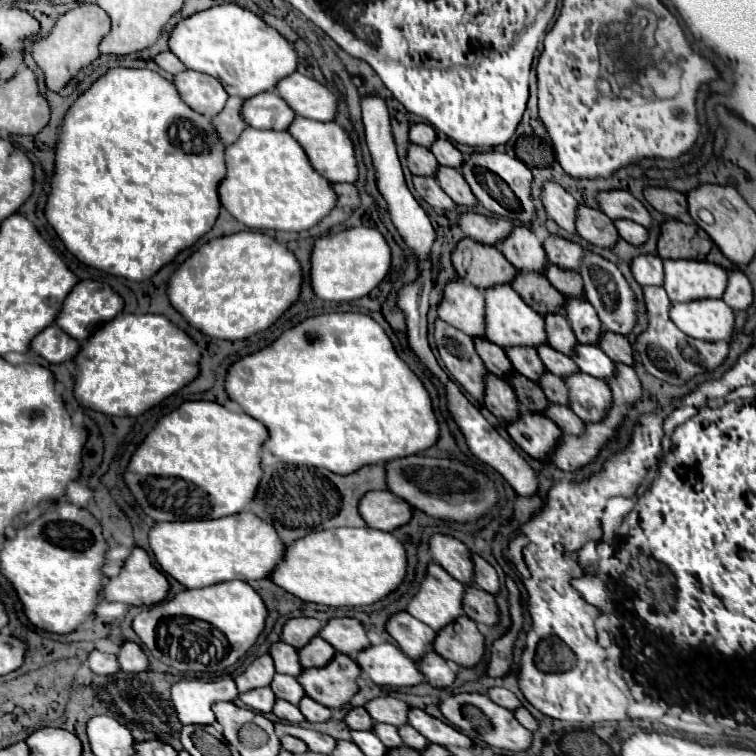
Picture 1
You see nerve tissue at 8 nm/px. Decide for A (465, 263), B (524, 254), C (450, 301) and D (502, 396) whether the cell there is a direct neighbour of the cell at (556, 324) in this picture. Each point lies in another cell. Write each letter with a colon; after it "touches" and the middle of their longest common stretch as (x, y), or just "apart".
A: apart
B: apart
C: apart
D: apart

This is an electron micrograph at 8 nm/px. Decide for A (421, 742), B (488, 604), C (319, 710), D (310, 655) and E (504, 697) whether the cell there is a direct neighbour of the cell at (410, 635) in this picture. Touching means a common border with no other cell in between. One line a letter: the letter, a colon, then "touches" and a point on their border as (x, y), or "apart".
A: apart
B: apart
C: apart
D: apart
E: apart

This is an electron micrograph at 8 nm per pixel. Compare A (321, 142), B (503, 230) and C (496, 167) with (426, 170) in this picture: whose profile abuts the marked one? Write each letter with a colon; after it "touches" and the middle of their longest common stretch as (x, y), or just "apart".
A: apart
B: apart
C: apart

